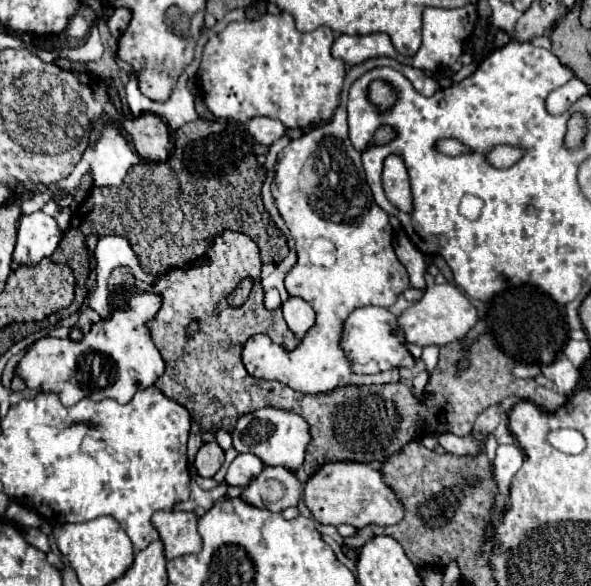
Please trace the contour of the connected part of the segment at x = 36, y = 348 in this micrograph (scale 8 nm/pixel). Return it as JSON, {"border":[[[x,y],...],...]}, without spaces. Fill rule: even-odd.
{"border":[[[120,285],[108,295],[108,303],[110,317],[92,323],[90,331],[84,333],[80,341],[72,341],[70,337],[40,337],[28,345],[16,367],[16,375],[24,379],[28,389],[52,391],[60,395],[66,407],[76,405],[84,397],[92,401],[116,399],[118,403],[128,403],[138,389],[146,389],[162,377],[164,361],[148,329],[148,323],[162,307],[162,295]],[[118,297],[124,299],[124,305],[114,303]]]}

